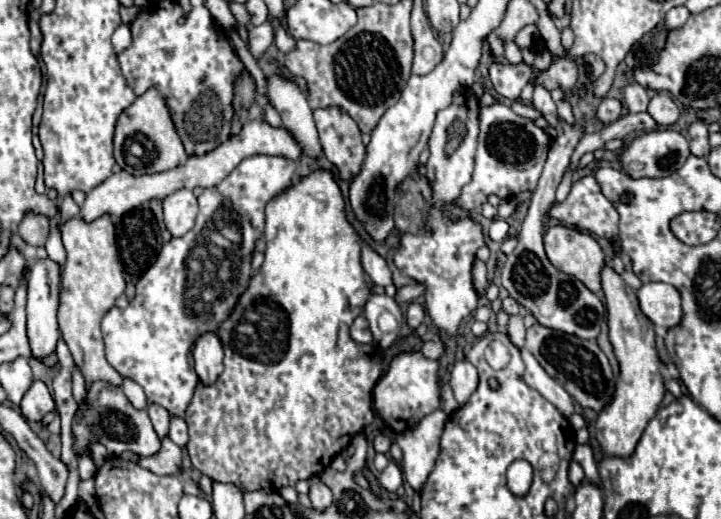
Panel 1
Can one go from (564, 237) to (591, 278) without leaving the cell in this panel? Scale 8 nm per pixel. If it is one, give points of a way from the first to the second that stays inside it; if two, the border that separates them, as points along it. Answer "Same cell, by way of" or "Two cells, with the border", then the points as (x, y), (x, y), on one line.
Same cell, by way of (572, 253)

